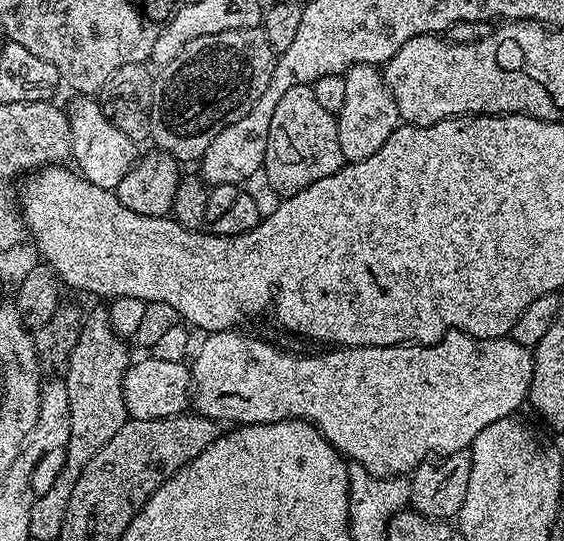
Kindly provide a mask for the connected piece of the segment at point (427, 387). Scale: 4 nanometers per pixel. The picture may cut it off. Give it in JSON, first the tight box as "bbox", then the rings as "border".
{"bbox":[192,329,534,477],"border":[[[225,329],[219,333],[205,334],[201,339],[202,350],[195,352],[192,357],[192,409],[201,417],[207,417],[219,423],[234,421],[235,426],[239,425],[271,425],[274,421],[285,421],[297,419],[308,421],[315,425],[330,444],[349,459],[353,464],[363,465],[372,475],[377,477],[401,477],[413,474],[414,470],[434,455],[445,455],[455,453],[461,449],[469,449],[470,445],[492,423],[500,419],[517,414],[521,405],[527,404],[530,396],[530,384],[534,378],[534,354],[531,350],[520,347],[520,343],[511,341],[509,336],[493,337],[492,339],[480,339],[469,337],[467,333],[446,334],[441,341],[432,345],[416,345],[407,343],[405,345],[355,345],[353,347],[334,347],[331,353],[310,353],[307,357],[297,357],[294,353],[285,353],[266,341],[257,341],[254,337],[245,337],[234,329]]]}

